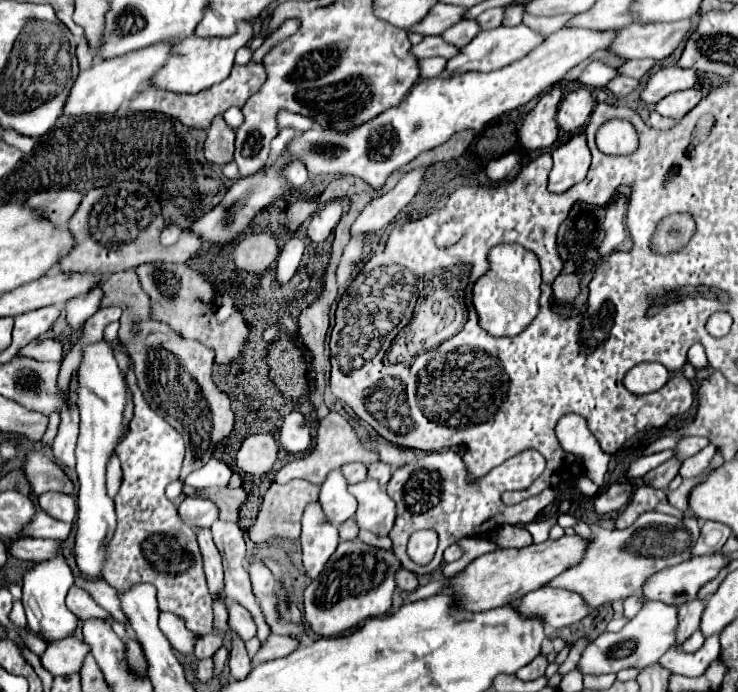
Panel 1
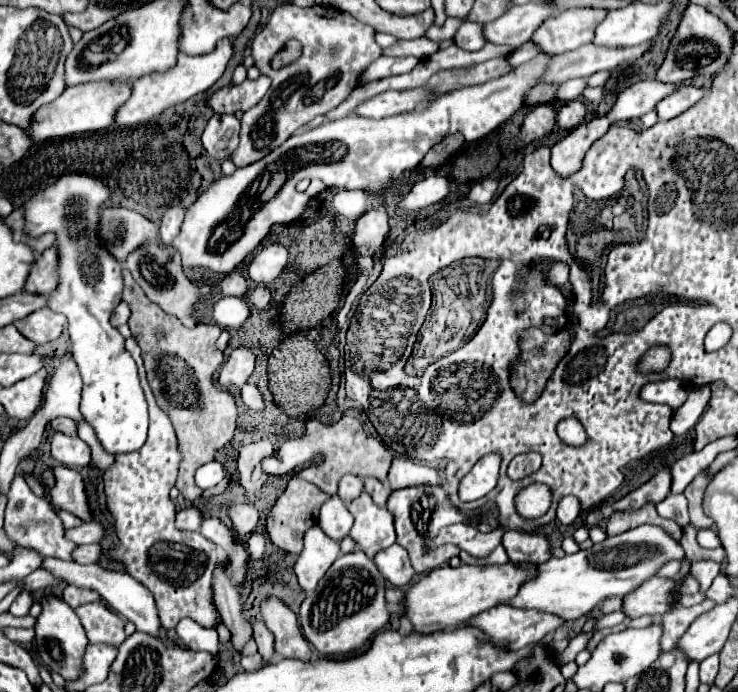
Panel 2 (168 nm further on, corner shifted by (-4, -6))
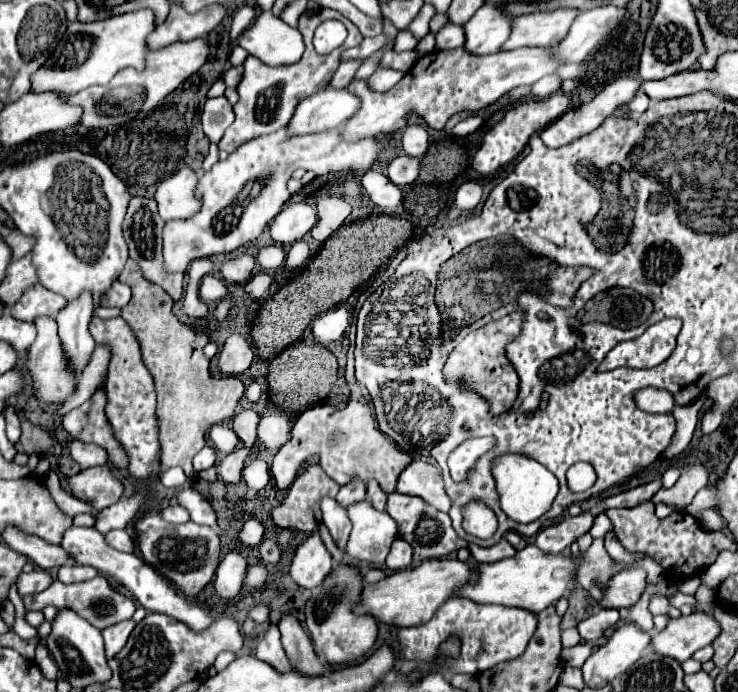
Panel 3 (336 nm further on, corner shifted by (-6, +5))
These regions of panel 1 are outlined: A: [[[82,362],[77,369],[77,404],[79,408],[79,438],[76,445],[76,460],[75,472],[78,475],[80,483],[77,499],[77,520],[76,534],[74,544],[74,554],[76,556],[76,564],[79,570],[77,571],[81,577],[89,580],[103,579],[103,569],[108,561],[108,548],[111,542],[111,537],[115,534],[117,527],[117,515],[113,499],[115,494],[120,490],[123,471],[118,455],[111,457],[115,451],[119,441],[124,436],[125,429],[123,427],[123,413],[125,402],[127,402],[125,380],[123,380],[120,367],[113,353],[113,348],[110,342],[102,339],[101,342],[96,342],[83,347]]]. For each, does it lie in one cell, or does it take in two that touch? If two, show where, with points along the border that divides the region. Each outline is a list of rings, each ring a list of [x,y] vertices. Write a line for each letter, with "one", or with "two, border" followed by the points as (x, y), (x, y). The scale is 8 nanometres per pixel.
A: two, border (110, 456), (106, 463), (104, 483), (106, 493), (112, 499)

